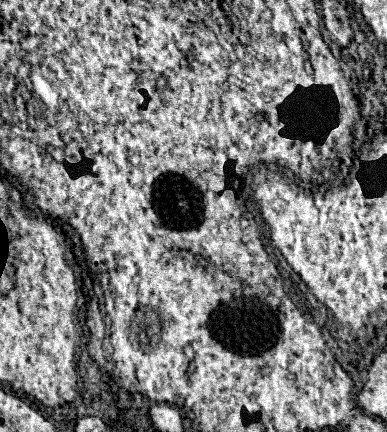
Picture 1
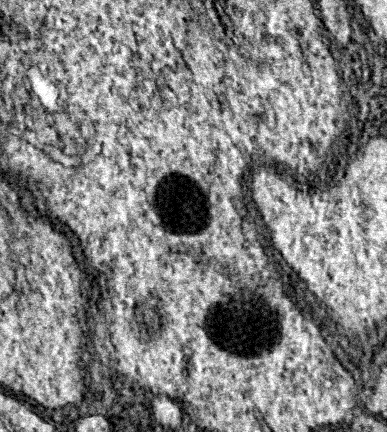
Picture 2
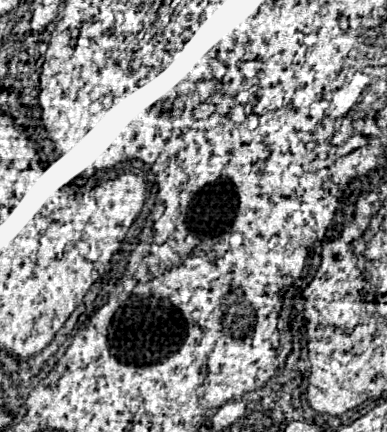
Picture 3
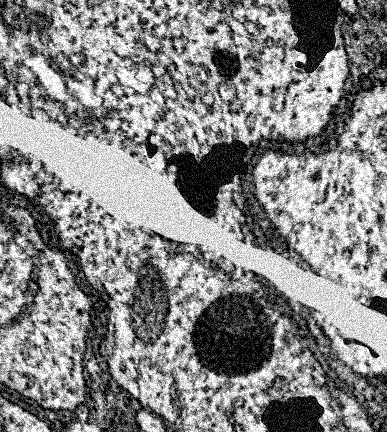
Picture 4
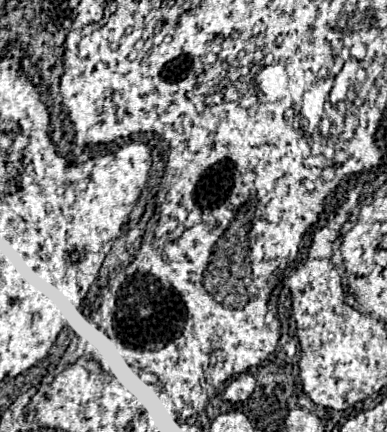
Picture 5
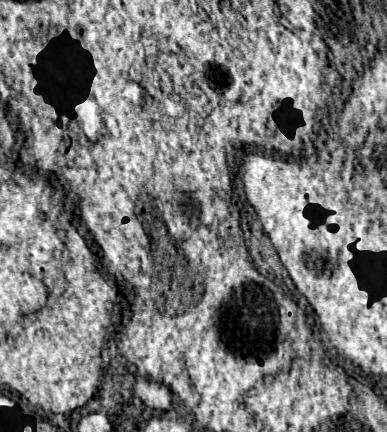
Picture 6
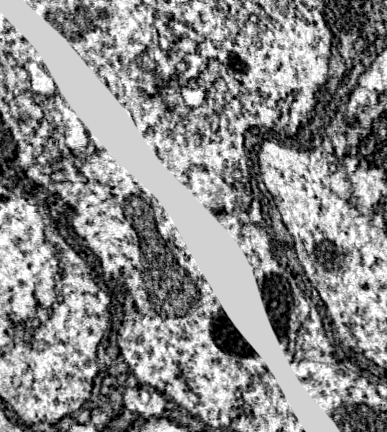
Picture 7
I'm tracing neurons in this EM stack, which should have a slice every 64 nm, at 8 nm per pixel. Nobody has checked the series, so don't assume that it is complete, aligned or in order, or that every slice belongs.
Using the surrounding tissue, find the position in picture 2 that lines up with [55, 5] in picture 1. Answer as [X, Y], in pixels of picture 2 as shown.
[54, 6]

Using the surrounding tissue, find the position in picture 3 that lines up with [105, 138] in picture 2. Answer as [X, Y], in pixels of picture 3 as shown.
[288, 143]

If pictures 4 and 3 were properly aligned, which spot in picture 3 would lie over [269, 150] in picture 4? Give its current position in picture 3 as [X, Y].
[129, 166]

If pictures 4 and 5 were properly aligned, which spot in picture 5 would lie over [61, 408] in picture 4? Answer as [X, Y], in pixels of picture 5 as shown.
[329, 405]

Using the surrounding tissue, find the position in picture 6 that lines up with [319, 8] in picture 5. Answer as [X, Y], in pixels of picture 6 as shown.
[77, 23]

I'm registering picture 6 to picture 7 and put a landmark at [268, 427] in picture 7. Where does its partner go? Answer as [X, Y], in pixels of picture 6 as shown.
[272, 429]

